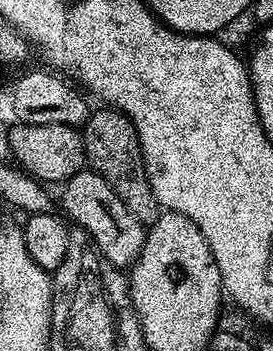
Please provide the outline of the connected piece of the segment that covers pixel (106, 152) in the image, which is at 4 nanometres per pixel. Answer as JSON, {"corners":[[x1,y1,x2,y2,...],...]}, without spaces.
{"corners":[[99,107,90,114,81,126,83,146,87,156,87,165,92,173,100,173,113,187,117,199,129,207,129,211,145,227,150,227,159,219,161,206,155,202,153,191,149,187,147,172,143,166,143,152,139,150,137,131,131,120,118,109]]}

